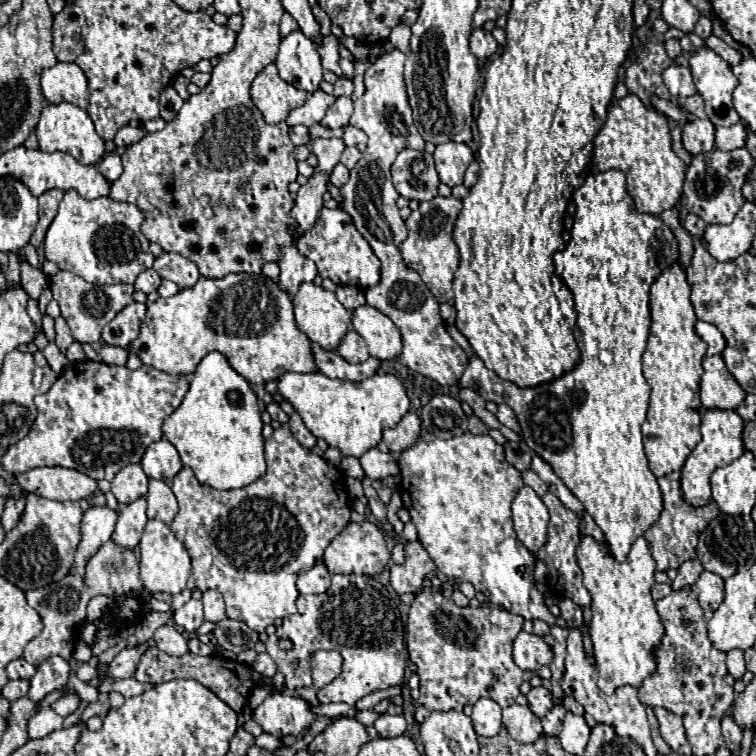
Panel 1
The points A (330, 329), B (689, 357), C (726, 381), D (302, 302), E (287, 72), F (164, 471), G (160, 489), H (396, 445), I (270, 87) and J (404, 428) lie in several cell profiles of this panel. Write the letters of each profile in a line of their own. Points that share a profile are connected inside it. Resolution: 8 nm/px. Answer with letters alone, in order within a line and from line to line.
A D
B
C
E
F
G
H J
I

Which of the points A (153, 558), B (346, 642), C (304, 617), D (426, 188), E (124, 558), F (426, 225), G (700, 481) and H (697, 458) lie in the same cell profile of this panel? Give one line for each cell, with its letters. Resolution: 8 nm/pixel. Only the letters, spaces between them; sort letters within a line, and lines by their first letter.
A
B C
D
E
F
G H

